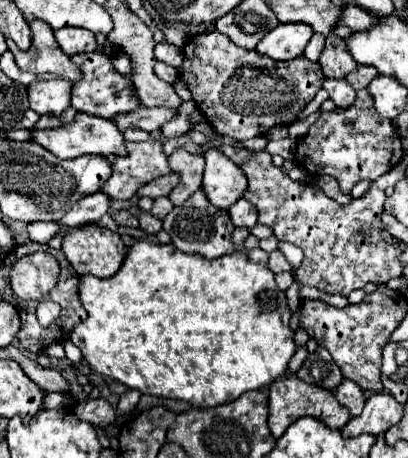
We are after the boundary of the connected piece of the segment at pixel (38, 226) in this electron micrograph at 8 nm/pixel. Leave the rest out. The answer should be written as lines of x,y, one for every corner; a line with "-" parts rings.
33,222
29,224
29,238
33,242
39,242
39,244
47,244
53,236
59,234
59,224
57,222

